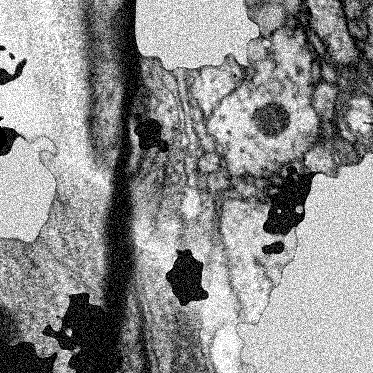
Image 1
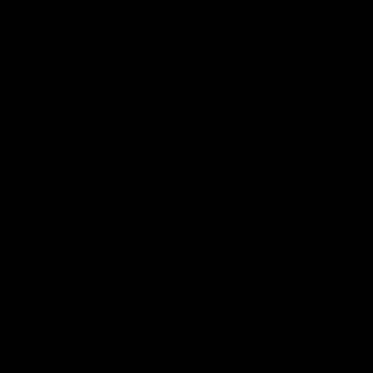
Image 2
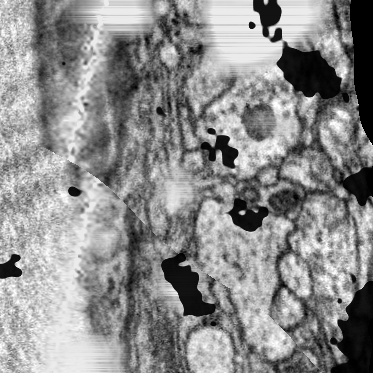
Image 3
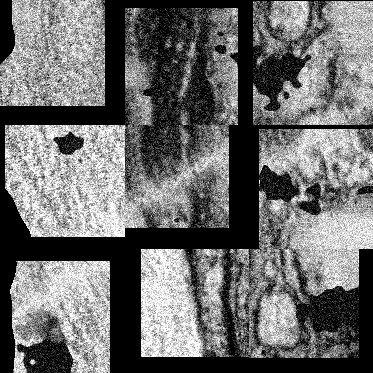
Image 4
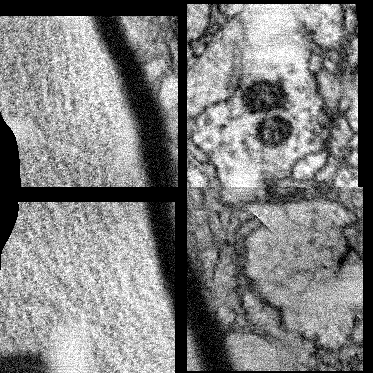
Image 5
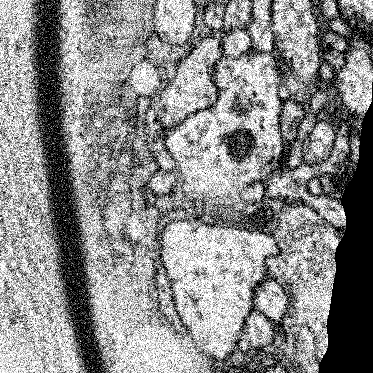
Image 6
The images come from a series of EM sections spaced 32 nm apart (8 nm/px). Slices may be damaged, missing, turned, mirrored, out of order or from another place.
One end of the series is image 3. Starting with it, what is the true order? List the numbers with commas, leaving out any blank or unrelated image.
3, 1, 6, 4, 5

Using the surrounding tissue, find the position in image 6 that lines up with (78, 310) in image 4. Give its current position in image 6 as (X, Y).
(13, 324)

